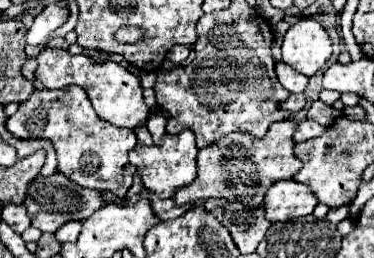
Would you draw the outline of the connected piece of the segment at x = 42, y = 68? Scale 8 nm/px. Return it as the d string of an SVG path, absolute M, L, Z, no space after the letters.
M44 48L38 54L38 70L36 70L36 80L40 80L46 88L66 88L66 86L80 86L86 90L90 102L96 108L96 114L112 122L118 128L130 128L136 130L138 126L146 126L150 108L144 102L142 96L142 86L140 78L126 68L122 68L116 62L106 62L106 64L92 64L88 56L72 56L66 50L54 50L54 48Z

